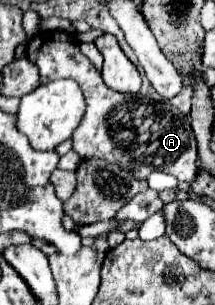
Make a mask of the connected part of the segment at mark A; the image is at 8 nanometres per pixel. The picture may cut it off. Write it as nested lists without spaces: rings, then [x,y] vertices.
[[[39,31],[29,39],[25,57],[39,69],[39,83],[73,79],[85,95],[85,113],[73,131],[73,151],[81,159],[99,157],[131,171],[135,179],[147,179],[151,171],[163,171],[179,181],[193,181],[197,175],[197,143],[189,117],[177,107],[141,95],[125,95],[109,89],[101,73],[79,51],[79,41],[65,31]]]

